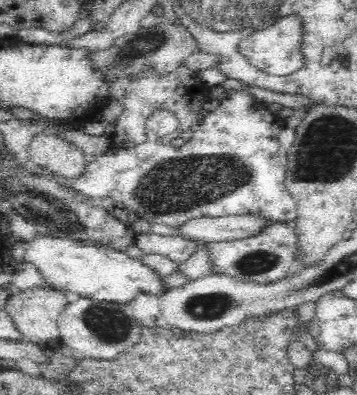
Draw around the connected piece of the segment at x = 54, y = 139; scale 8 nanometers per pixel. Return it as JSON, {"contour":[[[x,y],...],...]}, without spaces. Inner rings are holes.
{"contour":[[[43,132],[34,134],[28,151],[30,164],[35,163],[42,169],[46,169],[54,174],[60,174],[66,178],[80,176],[80,174],[84,173],[85,165],[87,164],[81,150],[58,134],[44,134]]]}

